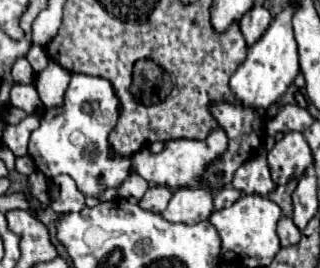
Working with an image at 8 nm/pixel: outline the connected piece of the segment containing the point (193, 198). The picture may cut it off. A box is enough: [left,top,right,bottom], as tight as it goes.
[161,188,213,224]

